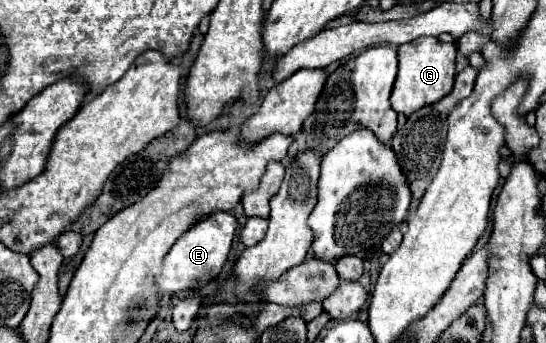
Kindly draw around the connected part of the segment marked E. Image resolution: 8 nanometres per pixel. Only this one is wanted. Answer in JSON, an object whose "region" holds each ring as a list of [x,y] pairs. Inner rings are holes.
{"region":[[[216,212],[216,214],[196,222],[188,232],[184,232],[176,240],[176,244],[170,248],[168,256],[164,258],[162,274],[158,278],[160,296],[182,294],[182,292],[198,288],[198,286],[206,284],[210,278],[214,278],[228,258],[228,252],[230,252],[232,240],[234,240],[234,232],[236,232],[236,218],[230,212]]]}

